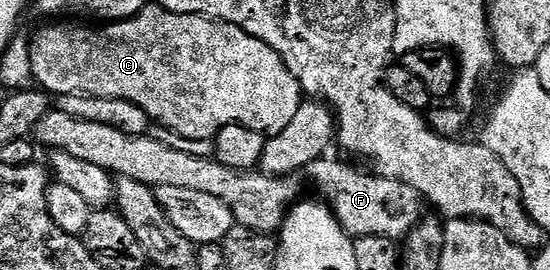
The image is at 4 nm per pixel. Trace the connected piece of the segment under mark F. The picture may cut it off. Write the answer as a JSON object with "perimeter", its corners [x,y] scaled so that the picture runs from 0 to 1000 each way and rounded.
{"perimeter":[[[589,585],[555,626],[555,652],[573,667],[589,744],[633,874],[691,874],[731,893],[771,811],[773,744],[765,715],[727,667],[700,659],[673,633],[651,637],[638,607]]]}

